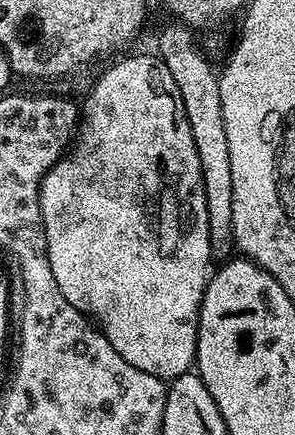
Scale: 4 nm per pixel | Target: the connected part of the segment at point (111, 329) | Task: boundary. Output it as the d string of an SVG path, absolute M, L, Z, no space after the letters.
M154 54L151 55L131 55L128 59L123 59L120 63L113 64L96 81L95 88L87 95L87 100L81 103L81 118L77 124L77 138L74 140L73 146L64 154L63 158L55 162L49 169L49 173L45 173L43 183L39 187L39 204L41 205L47 252L49 253L49 269L53 269L53 278L57 281L57 289L61 289L61 297L65 297L65 301L69 301L69 305L73 305L73 309L82 311L88 317L93 316L98 330L102 331L103 336L109 341L109 345L113 345L113 349L117 349L117 353L121 353L121 357L125 357L125 361L129 361L129 365L134 365L136 369L142 369L144 373L153 373L153 377L158 379L170 381L178 375L188 374L195 362L197 329L199 328L199 306L203 300L203 291L207 288L209 272L213 267L213 256L211 254L211 238L209 237L209 213L205 205L205 185L201 181L201 161L197 158L197 145L193 145L193 133L189 133L189 117L185 117L185 105L181 105L181 93L177 93L177 85L173 81L173 76L169 74L169 69L163 64L162 59Z

